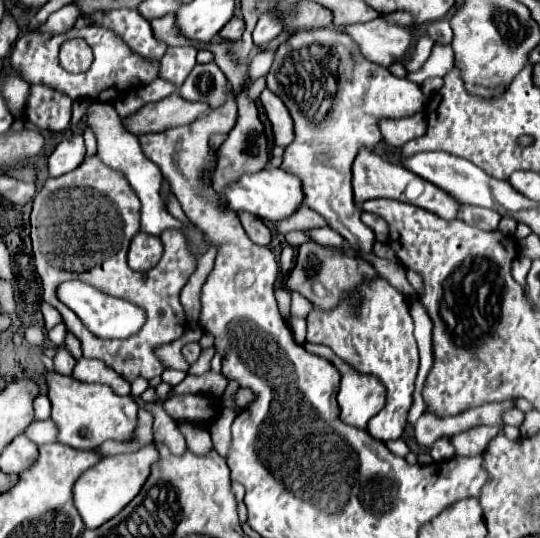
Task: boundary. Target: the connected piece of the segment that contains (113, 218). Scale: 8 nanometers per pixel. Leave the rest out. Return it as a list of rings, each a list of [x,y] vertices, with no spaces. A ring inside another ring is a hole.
[[[98,154],[86,158],[74,172],[44,182],[32,202],[30,228],[34,264],[44,290],[42,298],[62,314],[66,328],[82,342],[84,356],[106,362],[128,382],[138,376],[146,380],[160,376],[166,368],[162,368],[156,350],[182,338],[186,316],[180,304],[180,290],[196,270],[196,260],[190,256],[182,232],[169,229],[161,234],[164,252],[158,266],[150,268],[146,274],[130,270],[126,264],[126,252],[132,236],[140,230],[140,200],[134,196],[130,184],[126,184],[126,176],[118,174],[114,168],[106,168],[106,164],[98,160]],[[66,280],[82,280],[108,296],[138,304],[146,310],[146,324],[130,338],[100,340],[56,298],[58,284]]]

